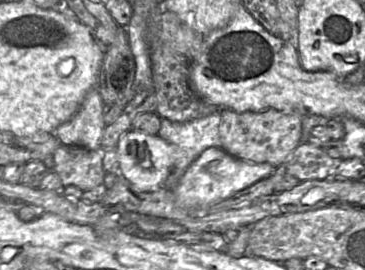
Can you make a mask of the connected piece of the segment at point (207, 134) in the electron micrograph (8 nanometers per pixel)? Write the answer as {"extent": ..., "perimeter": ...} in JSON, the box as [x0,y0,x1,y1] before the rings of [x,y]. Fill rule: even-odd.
{"extent":[159,110,220,191],"perimeter":[[[220,110],[187,122],[160,119],[159,137],[173,148],[173,168],[164,188],[173,191],[188,167],[209,147],[220,147]]]}

